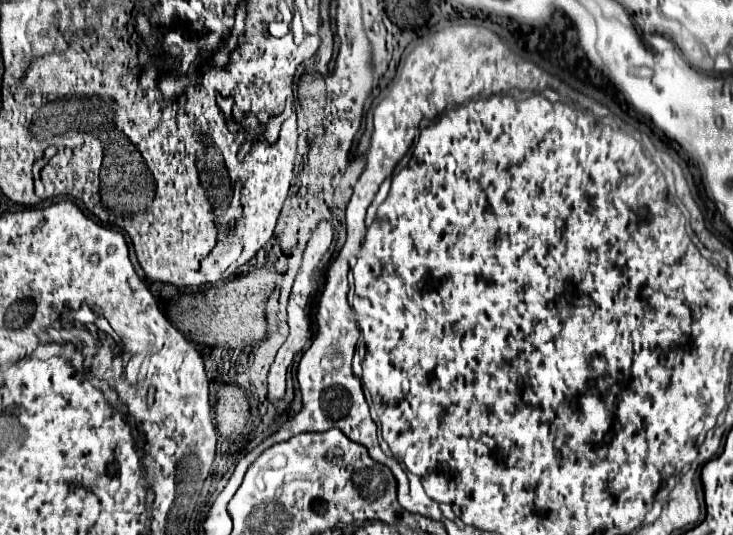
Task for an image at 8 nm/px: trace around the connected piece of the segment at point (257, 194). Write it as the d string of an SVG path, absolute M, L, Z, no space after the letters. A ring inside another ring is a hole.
M293 116L281 124L281 134L277 138L277 142L269 144L265 138L259 138L253 142L251 152L247 154L247 162L239 162L237 168L231 170L233 180L241 180L243 182L243 190L241 190L241 204L243 204L243 214L235 220L235 232L241 240L241 246L245 248L245 252L249 254L247 248L263 248L267 244L267 240L273 236L273 228L277 222L277 216L281 212L281 206L287 198L289 192L289 184L293 178L293 160L295 160L295 128L293 126Z

